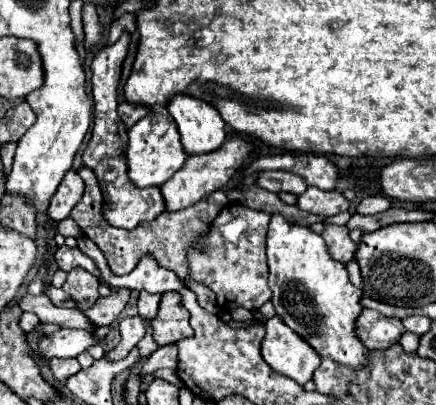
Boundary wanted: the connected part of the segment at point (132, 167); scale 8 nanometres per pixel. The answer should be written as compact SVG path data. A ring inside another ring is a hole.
M149 112L143 120L139 120L133 128L129 128L129 144L127 144L127 176L137 188L147 186L161 186L165 184L187 160L187 154L181 148L177 124L169 114L153 116L155 112Z

